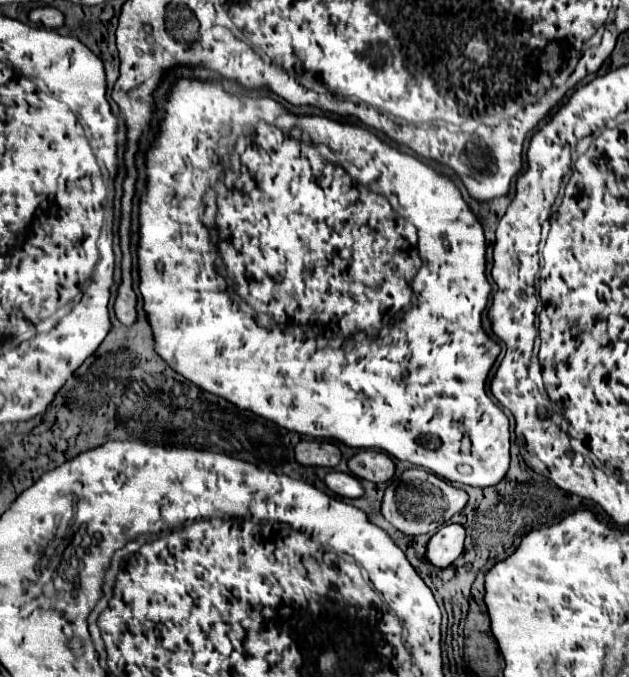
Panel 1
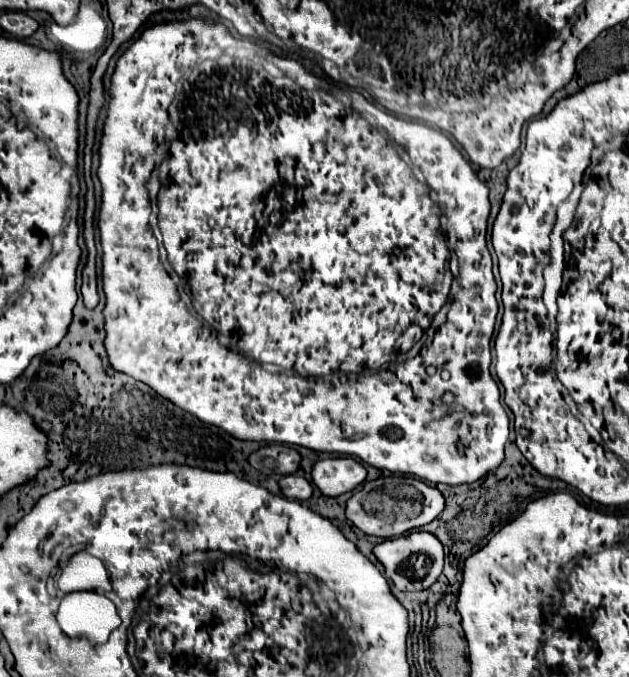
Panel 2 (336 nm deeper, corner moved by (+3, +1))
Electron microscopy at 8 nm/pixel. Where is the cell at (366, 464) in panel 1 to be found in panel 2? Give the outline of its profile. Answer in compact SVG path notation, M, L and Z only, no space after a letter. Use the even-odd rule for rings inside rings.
M325 458L313 464L311 484L321 490L323 496L339 496L355 490L365 482L365 468L353 458Z

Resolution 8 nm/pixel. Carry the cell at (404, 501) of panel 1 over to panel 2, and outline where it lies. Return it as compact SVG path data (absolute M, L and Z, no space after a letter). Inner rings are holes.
M385 476L377 478L373 482L365 482L361 490L357 490L345 504L345 516L349 522L353 522L363 534L379 536L379 538L391 538L399 536L407 530L419 528L435 520L441 510L445 508L445 500L441 492L435 486L429 486L413 476Z

